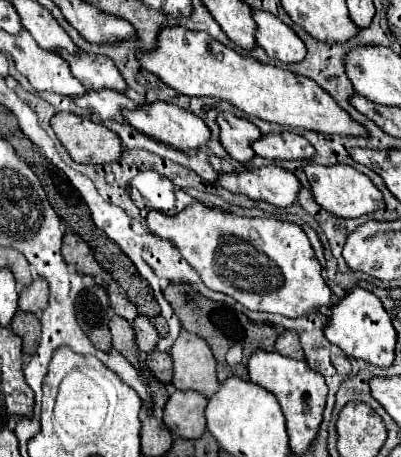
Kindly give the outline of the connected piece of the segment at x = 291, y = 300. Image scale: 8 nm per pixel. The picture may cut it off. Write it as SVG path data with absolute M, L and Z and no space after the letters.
M192 201L174 217L152 209L146 223L154 235L178 247L208 289L232 297L250 311L296 317L334 303L332 291L320 275L322 267L314 249L304 229L296 223L272 217L238 217L200 201Z

